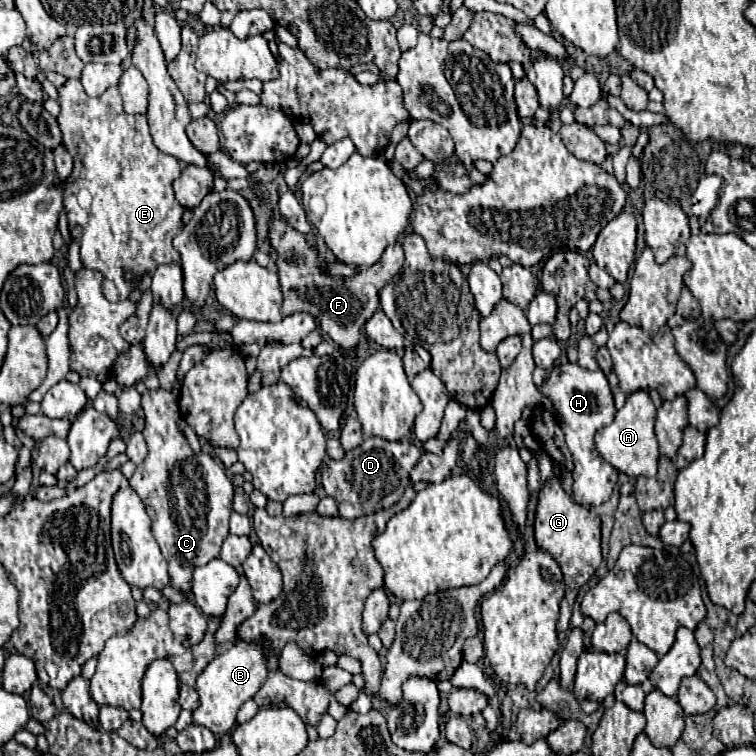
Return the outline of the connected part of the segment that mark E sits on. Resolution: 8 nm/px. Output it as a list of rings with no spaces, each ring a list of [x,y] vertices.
[[[67,79],[59,91],[61,113],[57,117],[63,145],[71,153],[75,167],[71,177],[65,181],[65,211],[69,219],[71,237],[81,247],[83,267],[97,269],[105,277],[105,297],[109,301],[121,301],[129,297],[131,283],[123,279],[123,271],[129,269],[137,275],[153,273],[163,263],[179,263],[179,253],[173,249],[173,237],[183,229],[181,215],[183,207],[175,201],[171,183],[179,177],[181,165],[175,157],[161,153],[149,133],[145,115],[129,115],[121,105],[117,87],[109,87],[99,97],[89,97],[79,79]]]

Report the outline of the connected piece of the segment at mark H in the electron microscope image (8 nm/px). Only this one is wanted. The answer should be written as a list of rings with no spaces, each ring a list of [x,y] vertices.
[[[563,363],[559,367],[553,367],[545,383],[541,385],[541,393],[547,395],[561,417],[561,429],[565,433],[565,443],[573,455],[573,499],[579,505],[591,507],[601,505],[609,499],[619,471],[601,459],[601,455],[595,451],[595,431],[609,425],[617,413],[613,391],[609,387],[609,381],[601,369],[587,371],[581,369],[575,363]]]

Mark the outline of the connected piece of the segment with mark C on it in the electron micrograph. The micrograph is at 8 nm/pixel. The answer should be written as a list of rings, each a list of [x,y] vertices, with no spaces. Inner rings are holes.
[[[159,387],[143,393],[141,407],[145,413],[143,437],[149,453],[145,461],[137,465],[129,483],[145,503],[145,509],[155,515],[153,535],[169,563],[173,587],[187,591],[191,589],[191,571],[219,557],[221,541],[229,535],[229,515],[233,511],[231,479],[211,455],[193,453],[177,427],[177,419],[181,415],[177,399],[167,389]]]

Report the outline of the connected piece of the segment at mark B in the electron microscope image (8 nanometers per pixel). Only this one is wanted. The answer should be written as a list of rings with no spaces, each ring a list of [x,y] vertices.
[[[265,637],[245,641],[237,639],[225,653],[213,657],[213,661],[199,673],[197,677],[197,693],[199,693],[199,707],[193,711],[193,723],[205,725],[215,735],[225,735],[235,725],[237,711],[241,705],[255,697],[261,685],[267,681],[267,653],[269,641]]]

